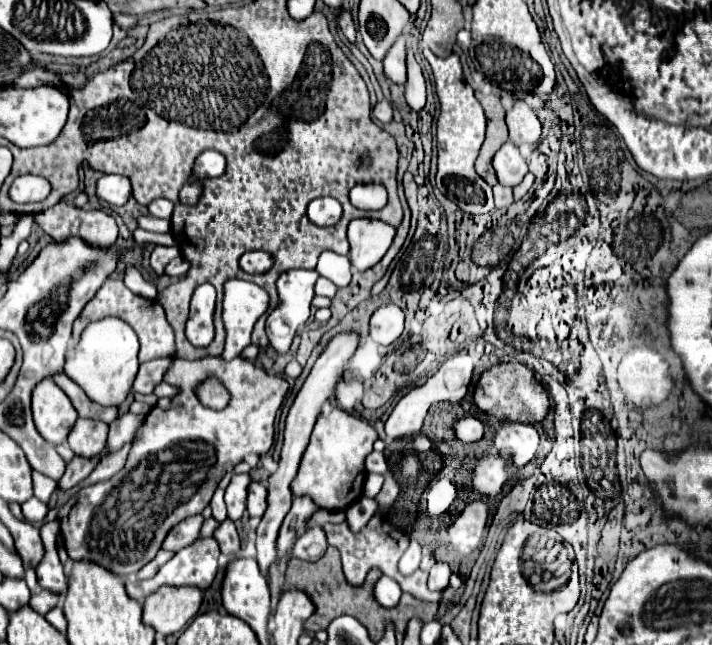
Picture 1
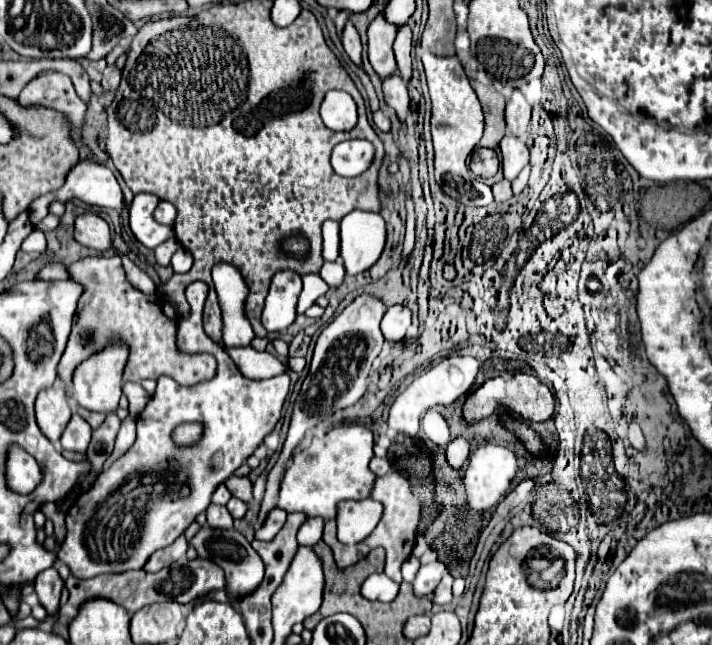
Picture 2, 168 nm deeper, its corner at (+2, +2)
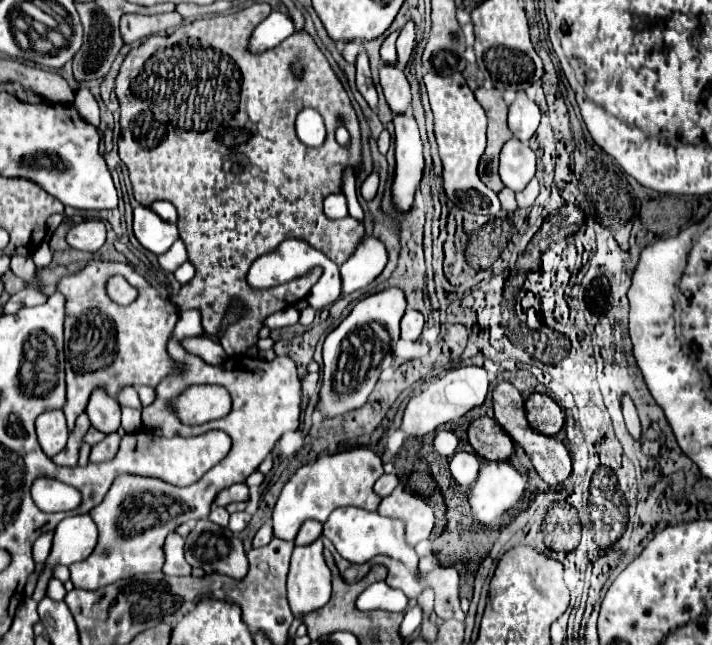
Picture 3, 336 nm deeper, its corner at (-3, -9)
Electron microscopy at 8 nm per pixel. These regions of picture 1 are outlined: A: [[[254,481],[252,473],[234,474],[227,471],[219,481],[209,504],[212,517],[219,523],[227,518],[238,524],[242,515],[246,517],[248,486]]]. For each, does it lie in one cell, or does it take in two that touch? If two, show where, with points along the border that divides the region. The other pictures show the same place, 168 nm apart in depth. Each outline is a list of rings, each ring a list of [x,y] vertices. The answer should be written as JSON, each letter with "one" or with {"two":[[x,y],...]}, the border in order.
{"A":{"two":[[233,473],[224,491],[227,517]]}}

